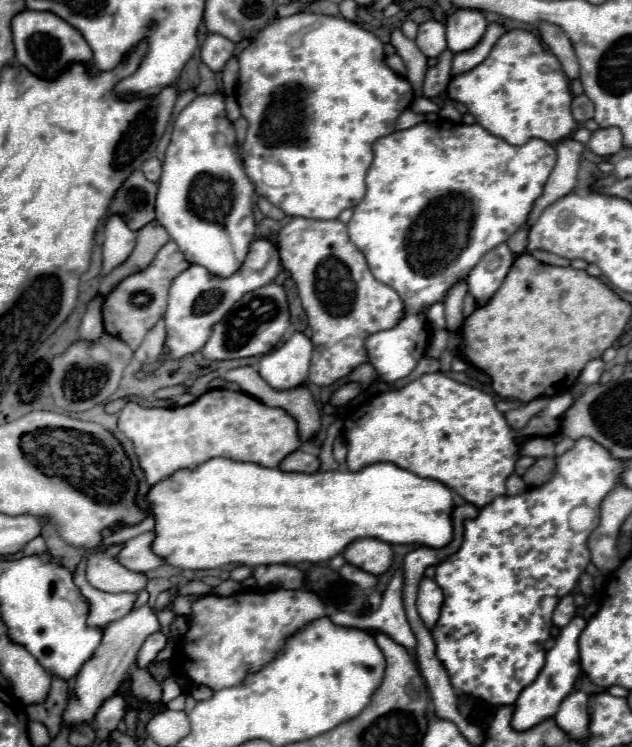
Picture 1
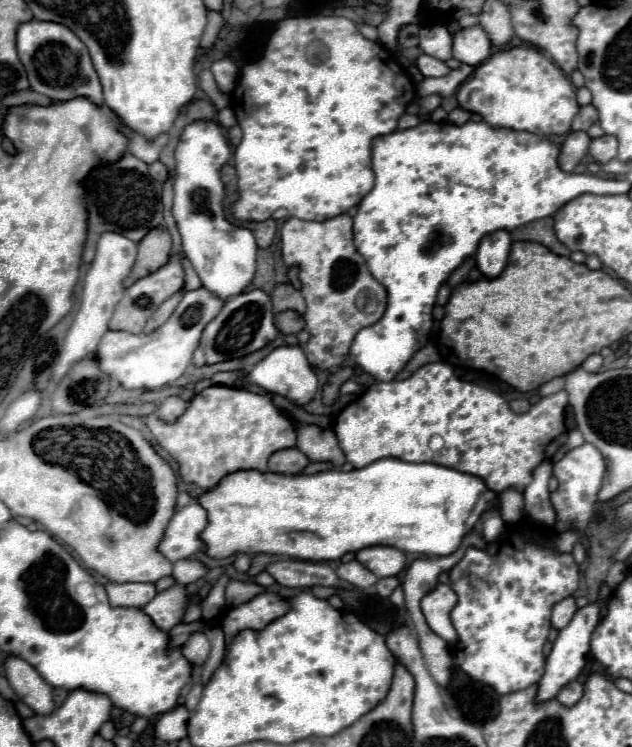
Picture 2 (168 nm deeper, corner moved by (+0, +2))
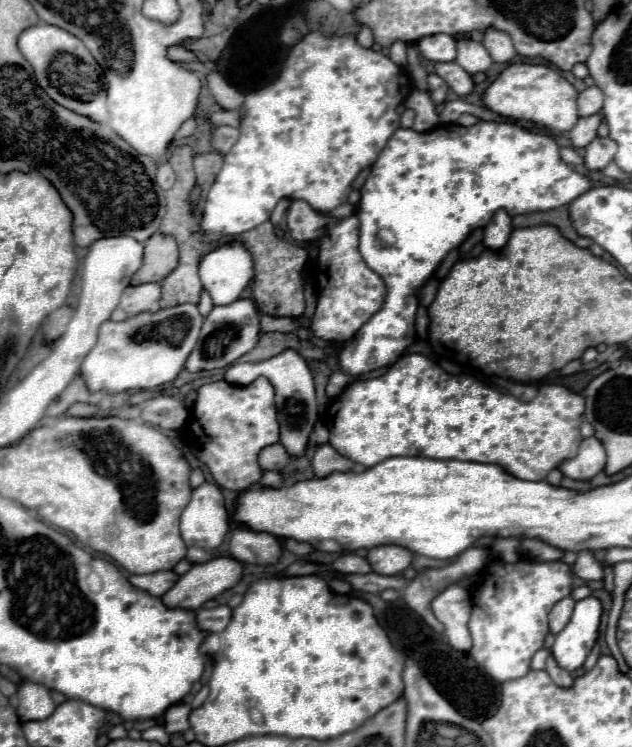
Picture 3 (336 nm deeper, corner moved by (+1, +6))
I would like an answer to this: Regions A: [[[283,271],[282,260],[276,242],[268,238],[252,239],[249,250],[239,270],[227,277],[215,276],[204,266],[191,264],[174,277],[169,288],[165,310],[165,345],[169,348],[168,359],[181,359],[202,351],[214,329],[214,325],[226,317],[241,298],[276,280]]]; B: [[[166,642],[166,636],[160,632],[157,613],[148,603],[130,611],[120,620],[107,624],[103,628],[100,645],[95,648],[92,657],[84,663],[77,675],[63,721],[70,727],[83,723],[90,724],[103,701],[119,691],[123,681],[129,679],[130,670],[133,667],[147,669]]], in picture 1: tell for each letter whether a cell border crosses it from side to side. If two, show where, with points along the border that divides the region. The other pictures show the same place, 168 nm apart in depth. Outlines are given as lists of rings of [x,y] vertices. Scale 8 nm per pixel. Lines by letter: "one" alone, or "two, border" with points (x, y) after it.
A: one
B: two, border (159, 631), (151, 633), (139, 646), (134, 656), (133, 666)

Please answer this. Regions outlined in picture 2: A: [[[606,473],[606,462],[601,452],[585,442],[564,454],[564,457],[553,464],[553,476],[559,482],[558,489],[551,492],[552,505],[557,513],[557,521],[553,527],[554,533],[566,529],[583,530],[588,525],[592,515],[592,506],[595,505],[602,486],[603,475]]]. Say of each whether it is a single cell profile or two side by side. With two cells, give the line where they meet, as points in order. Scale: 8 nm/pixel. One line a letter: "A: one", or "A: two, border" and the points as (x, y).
A: one

